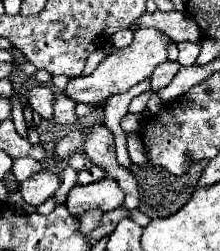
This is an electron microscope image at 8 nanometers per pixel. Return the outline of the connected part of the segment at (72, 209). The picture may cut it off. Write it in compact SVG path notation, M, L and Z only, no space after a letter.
M105 177L97 183L75 185L69 191L65 205L67 205L69 213L73 213L77 217L77 215L81 215L83 211L89 211L89 209L113 211L113 209L121 207L123 197L125 195L123 195L119 183L115 183L115 179L111 179L111 177Z

